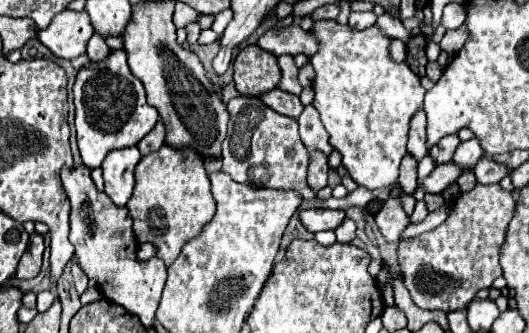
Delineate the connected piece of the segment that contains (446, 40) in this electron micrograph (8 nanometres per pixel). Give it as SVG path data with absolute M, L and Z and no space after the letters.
M462 25L462 27L458 27L458 29L446 31L446 35L444 35L442 41L440 41L440 47L442 47L444 51L448 51L450 55L454 55L454 53L460 51L460 47L466 43L466 39L468 39L468 29Z

